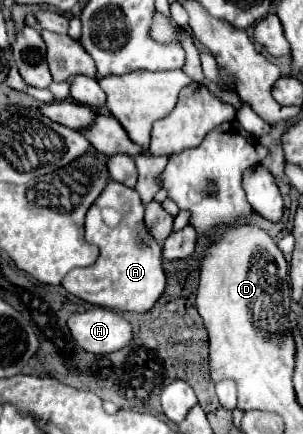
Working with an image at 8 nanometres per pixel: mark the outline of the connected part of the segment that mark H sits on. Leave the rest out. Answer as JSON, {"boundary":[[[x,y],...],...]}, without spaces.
{"boundary":[[[103,307],[73,313],[67,327],[81,349],[99,355],[123,349],[133,337],[131,325],[119,313]]]}

